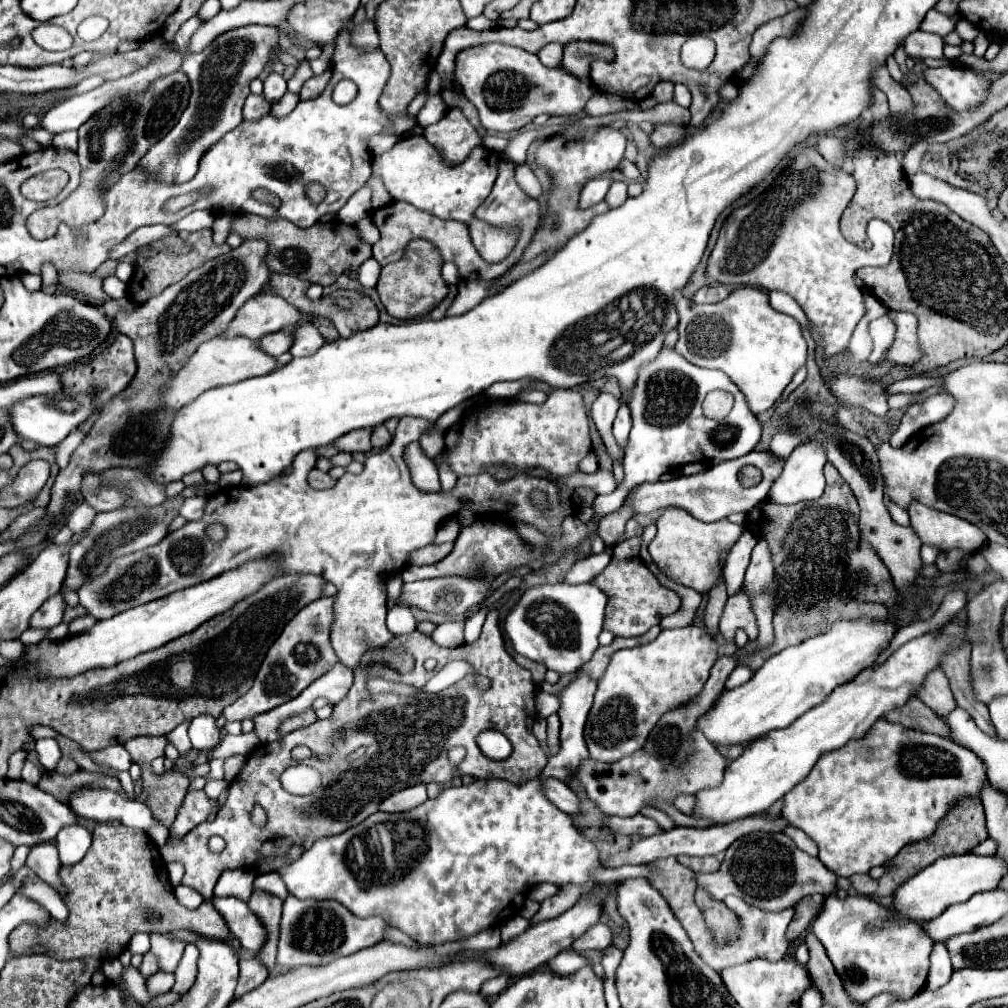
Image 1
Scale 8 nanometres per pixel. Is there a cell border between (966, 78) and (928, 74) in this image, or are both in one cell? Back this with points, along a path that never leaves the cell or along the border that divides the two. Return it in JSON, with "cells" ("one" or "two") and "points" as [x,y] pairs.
{"cells":"one","points":[[963,83],[956,77]]}

